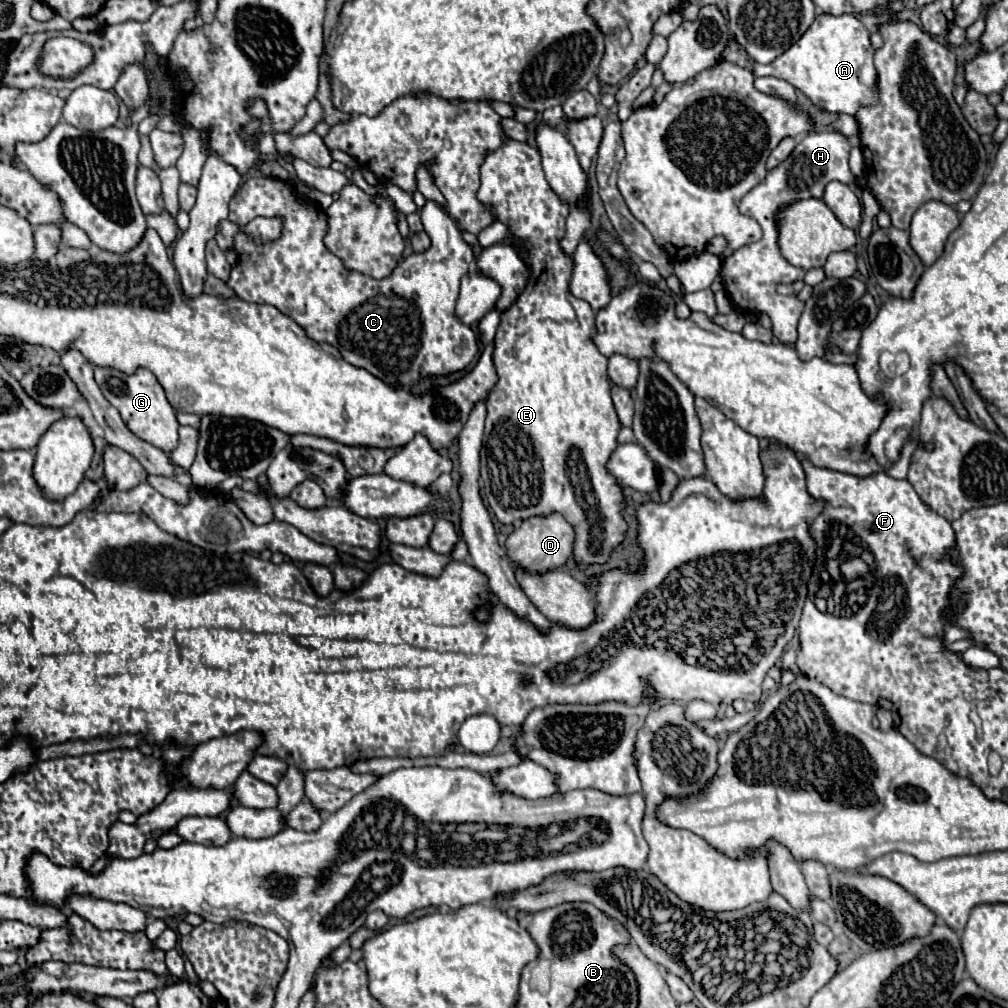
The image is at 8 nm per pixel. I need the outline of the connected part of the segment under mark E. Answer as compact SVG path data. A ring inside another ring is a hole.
M504 138L502 146L494 152L488 152L484 156L484 162L480 166L480 180L482 180L482 186L478 190L478 200L490 208L490 214L494 216L494 220L502 222L508 226L508 234L514 236L518 242L514 242L514 246L518 248L518 254L520 258L524 260L524 264L528 266L530 270L530 278L528 278L528 284L526 288L522 290L522 294L516 298L516 302L504 310L500 314L500 326L496 330L496 338L494 338L494 354L492 354L492 360L494 360L494 366L496 366L496 372L498 372L498 382L494 384L494 388L490 390L488 394L488 416L486 416L486 430L484 430L484 444L482 444L482 450L480 450L480 458L482 458L482 484L484 484L484 496L488 498L488 504L490 508L494 510L496 518L502 522L502 524L512 524L516 520L526 520L530 516L546 516L550 512L560 512L574 528L576 528L576 542L574 542L574 556L578 562L584 562L584 564L604 564L608 560L608 554L610 554L610 548L620 544L622 538L624 538L624 532L626 532L626 524L622 520L622 508L624 508L624 498L622 498L622 490L620 486L616 484L616 478L608 474L606 470L606 462L608 462L608 456L616 450L618 442L616 442L616 436L618 436L618 430L620 430L620 422L616 420L616 410L612 408L612 398L610 398L610 380L608 380L608 374L606 374L606 364L608 364L608 358L602 356L596 348L596 344L592 342L592 336L596 334L596 324L594 324L594 316L596 312L592 310L592 306L586 302L586 300L580 300L576 296L570 294L568 290L568 284L570 284L570 276L572 276L572 268L574 268L574 260L570 254L566 254L562 248L560 248L560 240L564 238L566 234L566 218L568 218L568 212L570 212L570 206L550 188L546 176L544 176L544 170L540 168L540 154L536 152L534 146L530 146L528 142L518 142L518 140L512 140L512 138Z

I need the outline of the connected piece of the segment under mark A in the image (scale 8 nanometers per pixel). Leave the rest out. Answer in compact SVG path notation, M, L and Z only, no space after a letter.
M818 14L812 26L802 34L802 38L792 44L782 56L772 64L764 66L750 60L754 76L776 76L790 82L794 88L802 90L816 106L838 114L856 114L860 106L876 104L876 68L874 68L874 48L870 44L870 32L852 14Z

